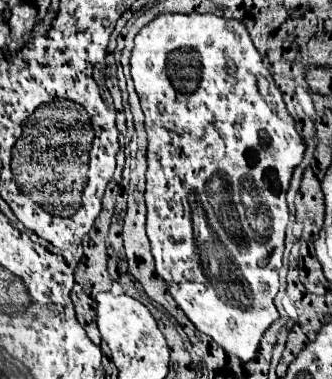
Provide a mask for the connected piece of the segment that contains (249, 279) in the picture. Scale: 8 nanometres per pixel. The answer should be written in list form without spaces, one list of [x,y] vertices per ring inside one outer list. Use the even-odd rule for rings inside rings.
[[[199,13],[157,15],[135,37],[135,47],[133,47],[133,55],[131,55],[131,77],[135,83],[135,91],[141,99],[141,109],[145,113],[145,131],[147,131],[147,139],[149,139],[149,147],[147,147],[147,165],[149,167],[147,167],[147,191],[145,191],[147,237],[151,241],[157,275],[161,279],[165,279],[171,297],[177,301],[177,305],[183,309],[187,319],[201,333],[209,335],[227,353],[239,357],[241,361],[249,361],[255,357],[255,353],[259,349],[259,341],[261,341],[263,333],[267,331],[267,327],[279,317],[279,313],[273,305],[273,299],[279,291],[279,271],[277,269],[281,267],[285,229],[289,223],[285,193],[289,189],[289,179],[291,179],[293,169],[303,159],[305,145],[303,145],[299,133],[295,131],[295,121],[291,119],[291,115],[285,109],[281,91],[275,87],[269,71],[263,67],[261,57],[257,55],[257,49],[253,47],[253,41],[241,21],[223,19],[217,15],[199,15]],[[193,211],[203,211],[205,219],[225,219],[225,233],[221,231],[223,227],[219,225],[219,233],[215,233],[215,245],[203,245],[201,251],[197,247],[197,237],[193,235]]]

